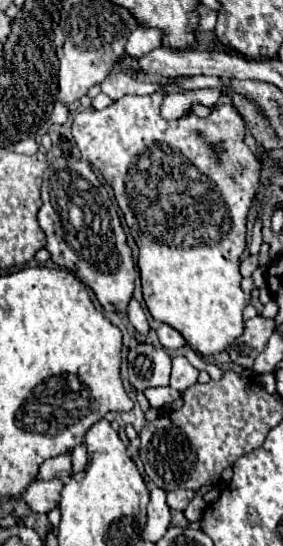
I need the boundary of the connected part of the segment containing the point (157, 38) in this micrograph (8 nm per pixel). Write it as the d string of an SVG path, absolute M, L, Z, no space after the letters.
M140 26L140 28L136 28L130 34L128 44L126 44L126 52L130 56L134 56L134 58L140 58L140 56L152 52L154 48L160 48L162 46L162 38L164 38L162 30Z

